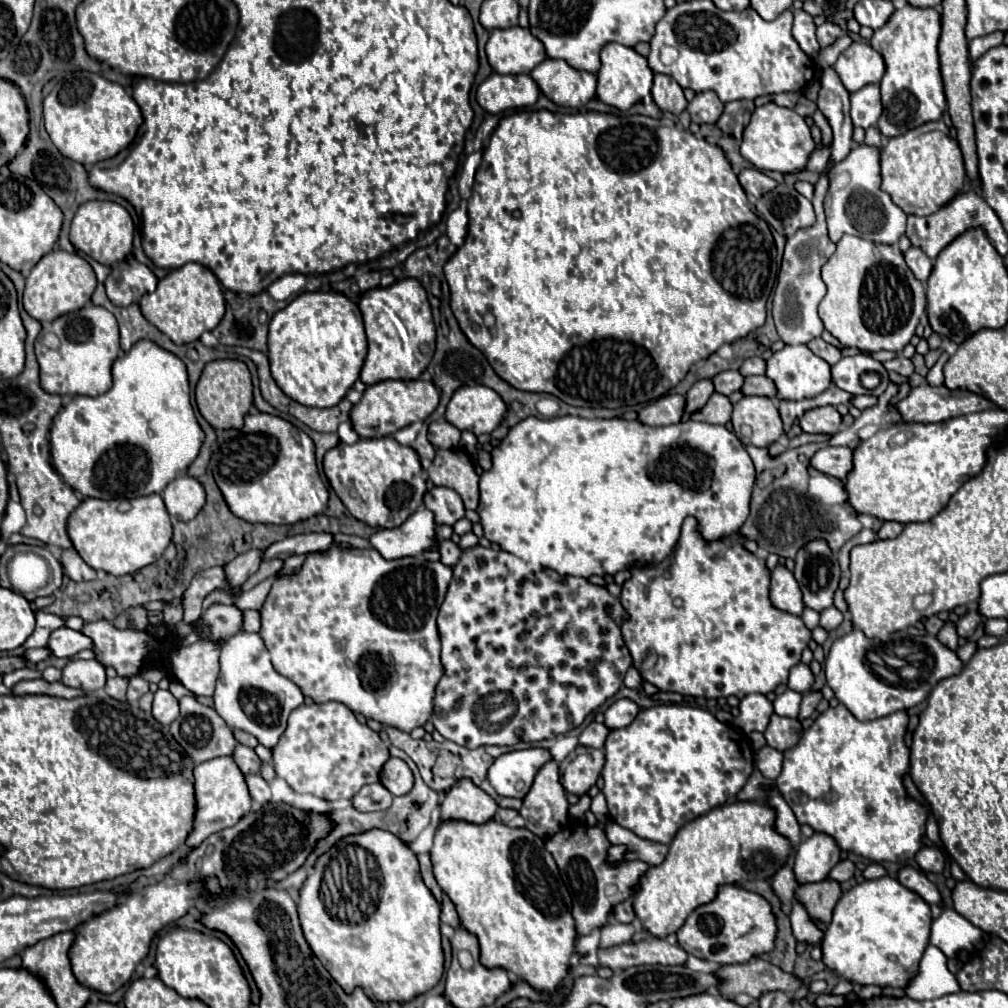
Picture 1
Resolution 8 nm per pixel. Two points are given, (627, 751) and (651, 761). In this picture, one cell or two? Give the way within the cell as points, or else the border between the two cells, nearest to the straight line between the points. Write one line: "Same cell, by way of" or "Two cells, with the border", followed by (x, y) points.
Same cell, by way of (637, 742)

